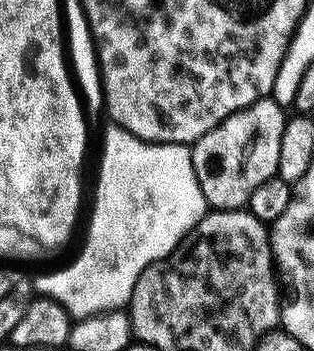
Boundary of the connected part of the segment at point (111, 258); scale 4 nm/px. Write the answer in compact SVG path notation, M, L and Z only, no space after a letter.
M107 123L106 133L102 136L102 161L98 164L98 185L94 188L94 209L90 212L90 229L86 232L86 245L82 253L71 262L67 268L58 268L55 272L46 272L34 280L35 293L38 296L47 296L49 300L60 302L69 310L71 317L98 316L101 312L112 312L127 307L132 298L132 290L136 286L136 278L148 266L152 266L157 260L164 260L171 252L175 251L178 243L202 221L208 211L208 205L204 194L200 190L200 182L196 178L196 170L192 170L192 158L190 148L184 144L149 144L146 140L136 138L128 130L124 130L119 124Z

